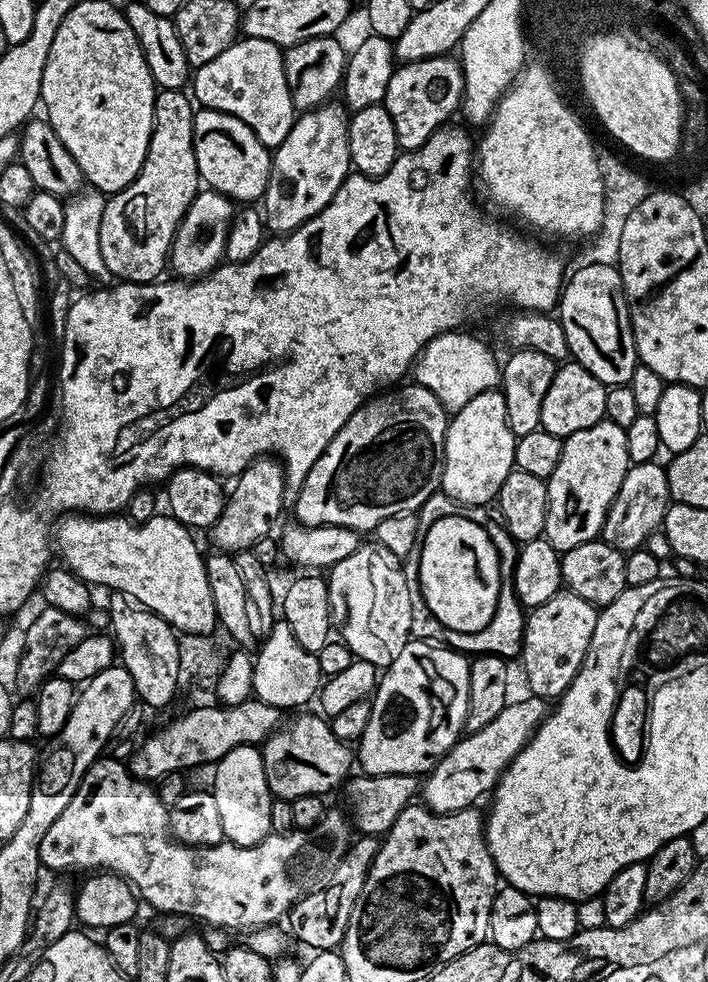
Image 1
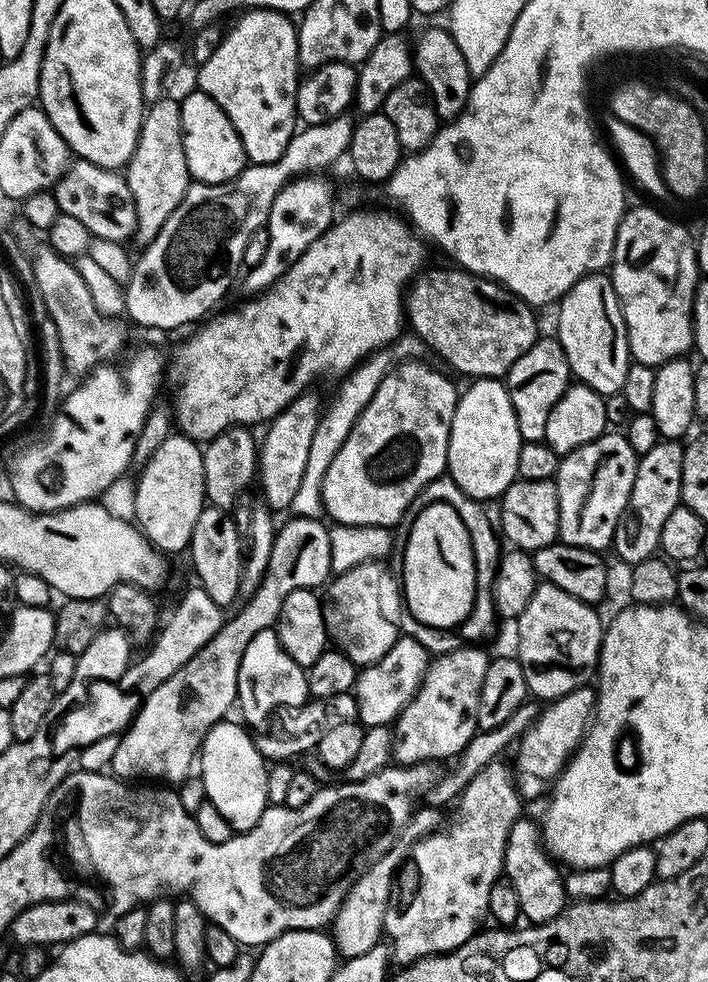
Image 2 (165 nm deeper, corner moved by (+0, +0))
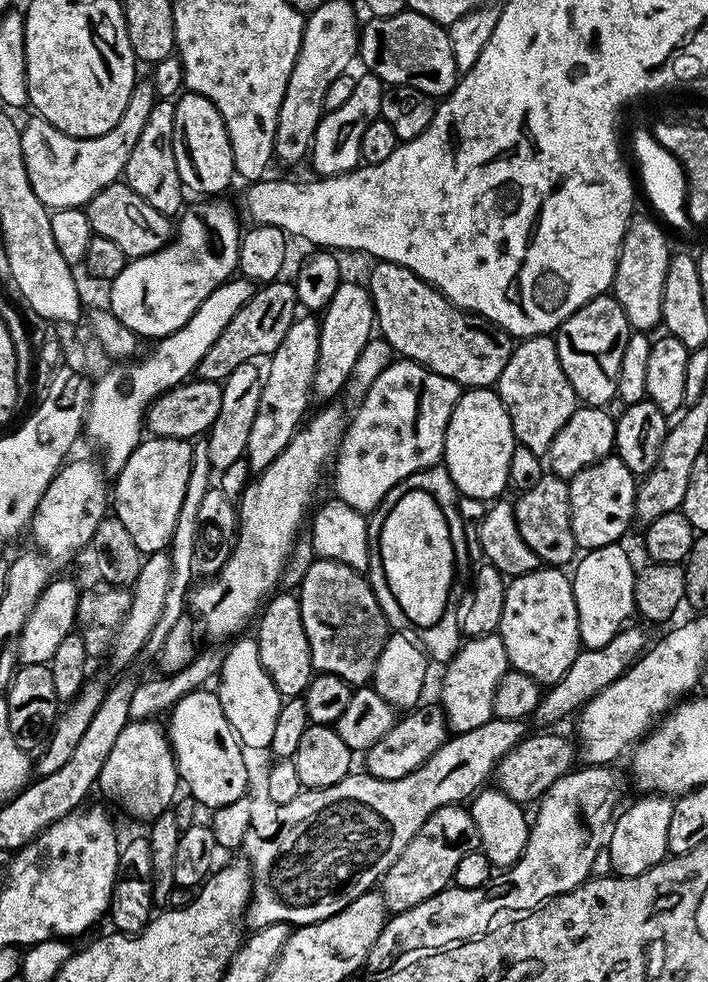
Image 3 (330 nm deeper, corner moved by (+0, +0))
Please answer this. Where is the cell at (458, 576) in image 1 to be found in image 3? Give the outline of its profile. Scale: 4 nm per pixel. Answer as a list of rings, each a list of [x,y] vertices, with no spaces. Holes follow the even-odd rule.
[[[416,488],[405,496],[395,497],[396,505],[383,513],[383,524],[378,537],[378,549],[381,552],[382,566],[385,567],[386,580],[390,590],[398,600],[398,606],[412,616],[417,629],[433,627],[450,608],[448,595],[452,592],[452,579],[456,576],[458,563],[455,548],[452,545],[451,532],[448,529],[447,518],[440,508],[439,501],[431,491],[423,492]]]

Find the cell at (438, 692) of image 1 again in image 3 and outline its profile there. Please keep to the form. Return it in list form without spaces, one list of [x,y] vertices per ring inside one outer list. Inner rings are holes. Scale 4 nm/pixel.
[[[499,634],[478,636],[461,643],[456,656],[443,670],[438,703],[453,733],[478,730],[482,722],[494,719],[494,690],[498,690],[498,682],[502,682],[502,676],[510,671],[506,646]]]

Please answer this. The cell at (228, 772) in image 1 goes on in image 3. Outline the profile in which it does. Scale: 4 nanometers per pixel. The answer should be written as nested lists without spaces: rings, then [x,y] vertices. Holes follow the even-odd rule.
[[[199,690],[186,694],[170,709],[172,721],[166,724],[179,779],[196,799],[197,805],[215,810],[242,798],[248,789],[248,764],[236,731],[222,714],[222,702],[215,691]]]

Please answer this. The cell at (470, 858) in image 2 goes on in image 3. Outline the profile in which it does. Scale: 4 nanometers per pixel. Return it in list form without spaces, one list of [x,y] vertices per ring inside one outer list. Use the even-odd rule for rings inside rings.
[[[540,730],[537,733],[537,736],[525,735],[513,752],[500,759],[494,773],[500,791],[522,806],[528,806],[531,800],[539,801],[550,790],[550,786],[558,782],[558,778],[573,771],[572,759],[577,759],[578,756],[577,745],[571,739],[568,741],[564,736],[555,736],[555,731],[552,730]]]

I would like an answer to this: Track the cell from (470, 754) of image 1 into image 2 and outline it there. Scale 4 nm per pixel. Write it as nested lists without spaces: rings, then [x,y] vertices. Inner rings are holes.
[[[595,687],[579,688],[562,698],[545,703],[535,722],[520,735],[514,748],[514,783],[525,801],[536,800],[540,795],[543,797],[555,784],[561,770],[568,765],[568,760],[584,741],[595,706]]]

